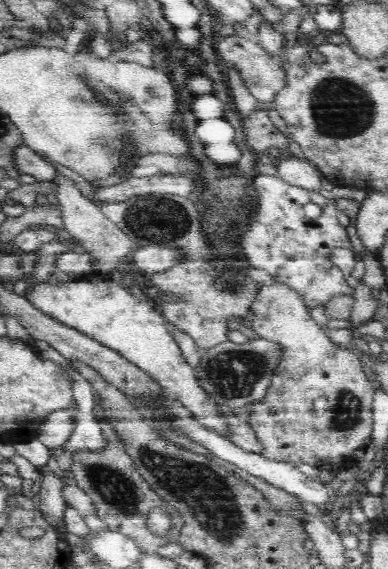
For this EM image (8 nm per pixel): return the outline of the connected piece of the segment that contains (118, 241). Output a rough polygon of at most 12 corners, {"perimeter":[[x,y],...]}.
{"perimeter":[[57,172],[55,199],[90,274],[108,277],[140,248],[72,180]]}

